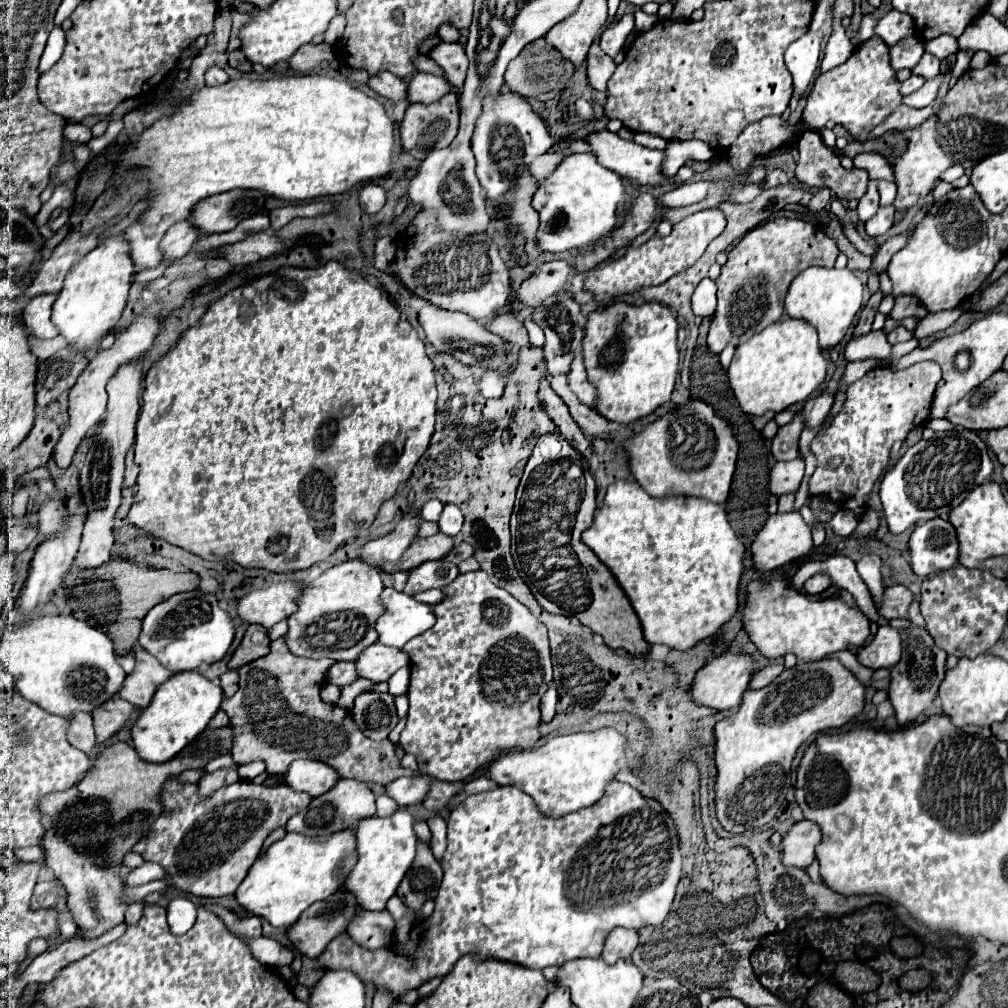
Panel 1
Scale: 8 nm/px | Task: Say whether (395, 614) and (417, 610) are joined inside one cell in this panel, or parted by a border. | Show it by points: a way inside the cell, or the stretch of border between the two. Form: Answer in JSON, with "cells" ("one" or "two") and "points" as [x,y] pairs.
{"cells":"one","points":[[406,614]]}

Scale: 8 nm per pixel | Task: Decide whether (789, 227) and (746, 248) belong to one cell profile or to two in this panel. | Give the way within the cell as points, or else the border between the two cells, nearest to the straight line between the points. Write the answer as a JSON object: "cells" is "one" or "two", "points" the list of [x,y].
{"cells":"one","points":[[753,238]]}

